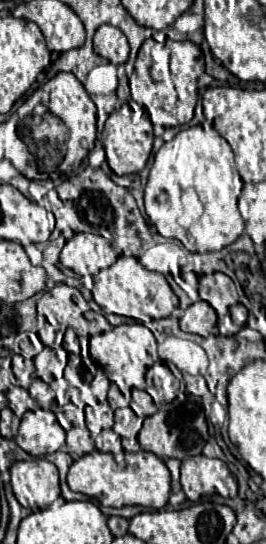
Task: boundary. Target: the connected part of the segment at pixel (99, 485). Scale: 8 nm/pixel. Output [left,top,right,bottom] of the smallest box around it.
[67,451,171,509]

